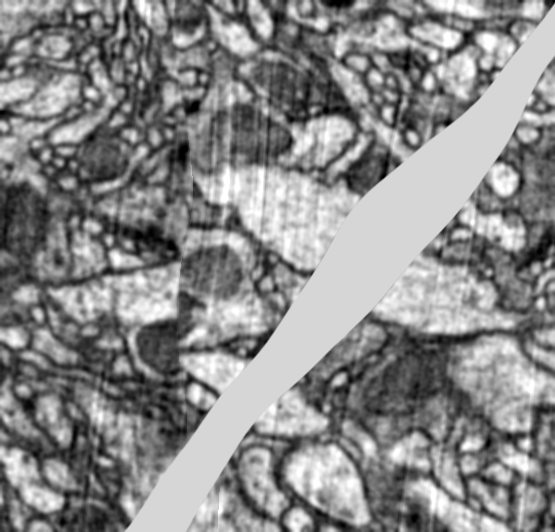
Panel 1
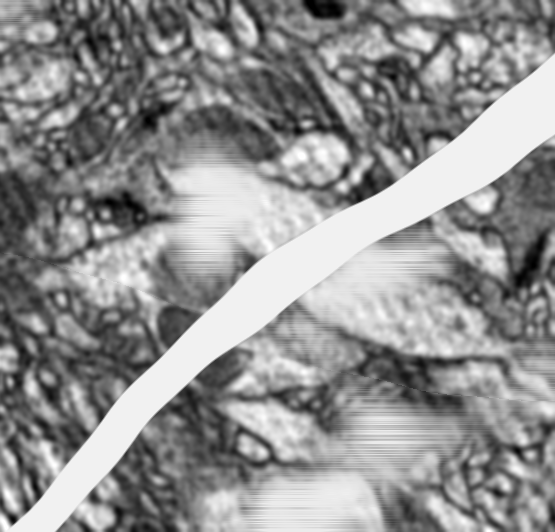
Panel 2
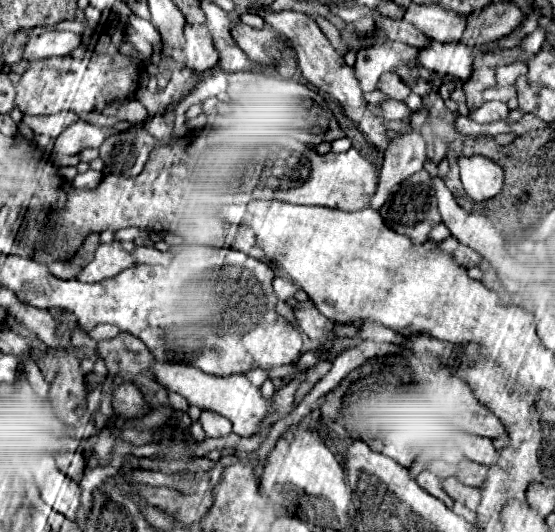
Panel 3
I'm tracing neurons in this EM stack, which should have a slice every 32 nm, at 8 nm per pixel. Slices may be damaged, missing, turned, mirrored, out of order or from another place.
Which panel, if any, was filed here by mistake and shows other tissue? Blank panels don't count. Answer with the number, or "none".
none

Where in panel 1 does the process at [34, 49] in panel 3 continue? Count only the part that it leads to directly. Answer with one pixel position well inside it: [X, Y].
[56, 47]

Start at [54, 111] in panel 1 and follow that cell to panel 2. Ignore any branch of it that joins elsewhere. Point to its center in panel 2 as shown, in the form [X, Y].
[49, 77]

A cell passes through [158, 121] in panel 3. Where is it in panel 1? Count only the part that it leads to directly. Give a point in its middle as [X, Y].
[129, 134]

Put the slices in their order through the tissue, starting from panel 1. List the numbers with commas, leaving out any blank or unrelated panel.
1, 2, 3

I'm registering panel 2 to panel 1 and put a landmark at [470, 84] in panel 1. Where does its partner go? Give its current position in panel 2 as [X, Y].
[449, 88]

